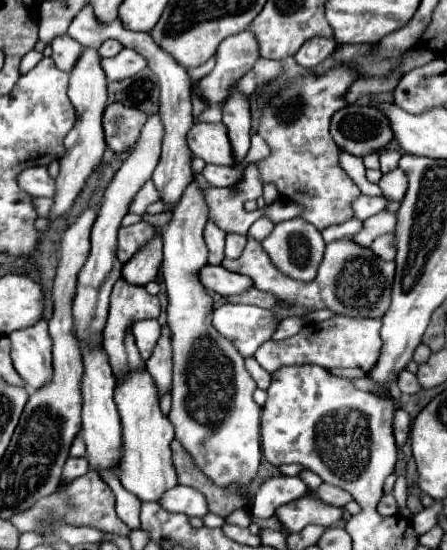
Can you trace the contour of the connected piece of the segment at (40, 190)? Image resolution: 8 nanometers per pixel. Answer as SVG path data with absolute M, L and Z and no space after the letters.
M45 166L25 168L21 176L17 176L19 186L31 196L47 196L53 198L55 194L55 180L49 176Z

